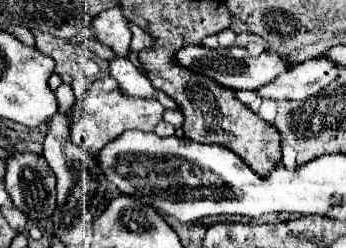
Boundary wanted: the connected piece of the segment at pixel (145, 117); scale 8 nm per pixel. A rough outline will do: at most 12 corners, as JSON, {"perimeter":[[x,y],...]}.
{"perimeter":[[114,77],[86,93],[72,143],[96,155],[128,129],[162,121],[158,99],[126,97]]}

